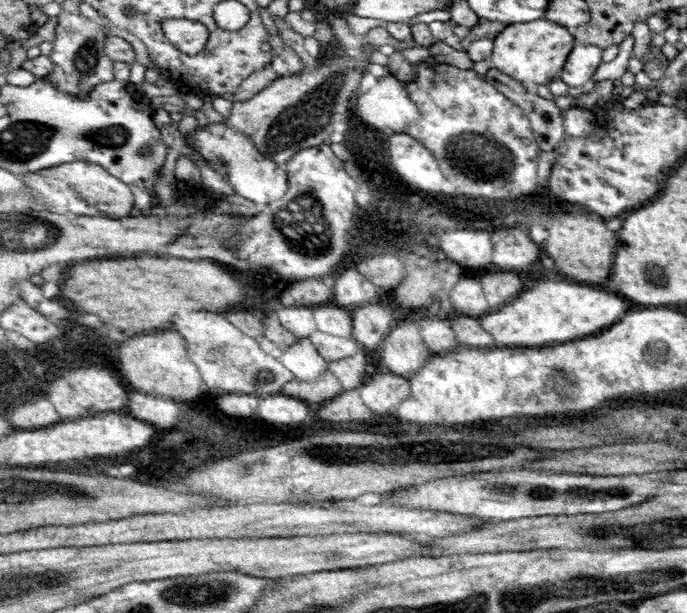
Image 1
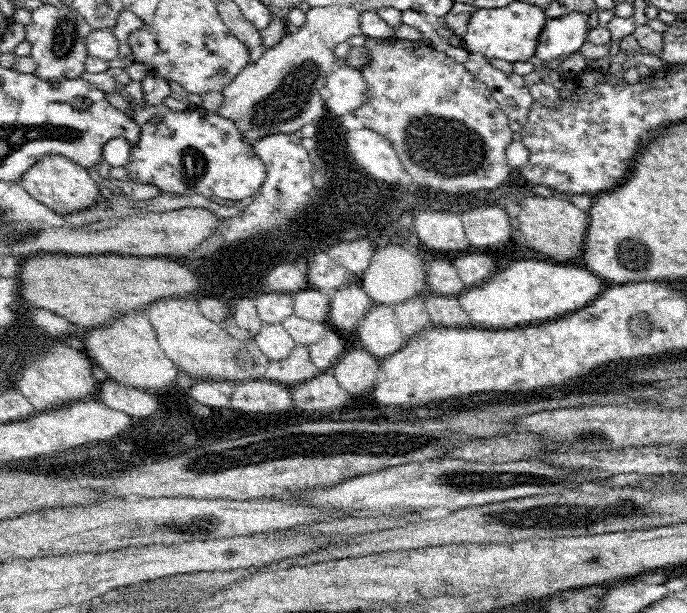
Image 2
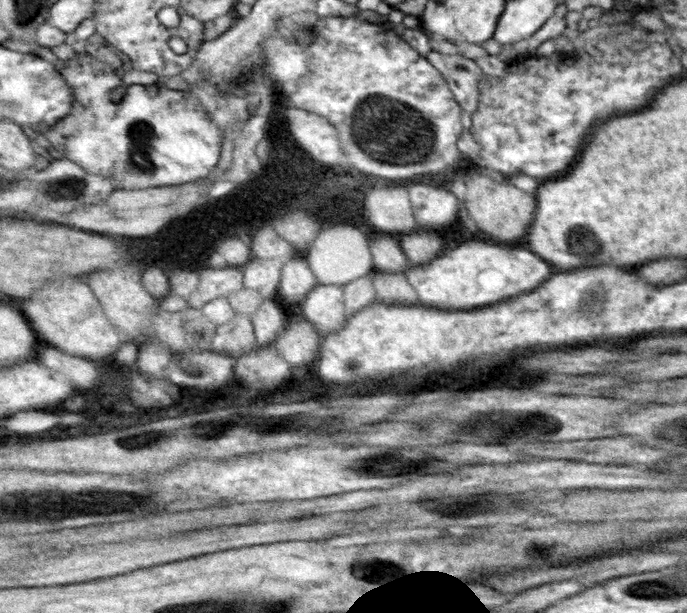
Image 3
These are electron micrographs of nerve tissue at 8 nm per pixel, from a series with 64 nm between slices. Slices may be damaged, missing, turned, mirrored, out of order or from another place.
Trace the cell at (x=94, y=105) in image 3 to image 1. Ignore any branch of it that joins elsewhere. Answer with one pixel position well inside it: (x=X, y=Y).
(x=257, y=177)

